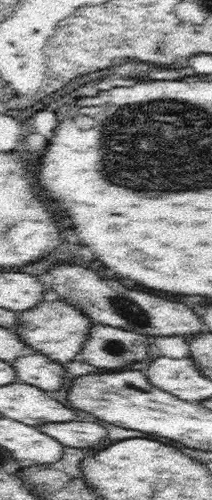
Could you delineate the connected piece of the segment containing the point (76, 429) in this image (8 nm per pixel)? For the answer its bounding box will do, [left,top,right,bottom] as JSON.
[39,421,107,449]

